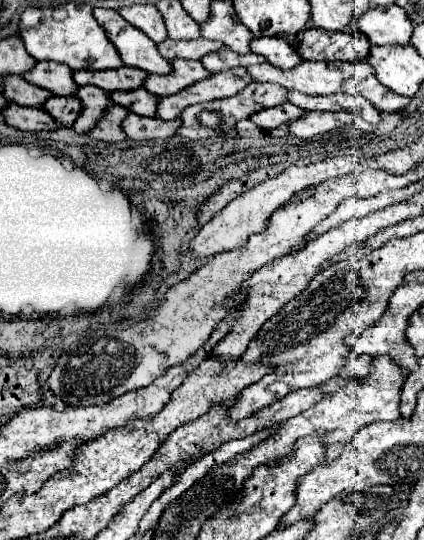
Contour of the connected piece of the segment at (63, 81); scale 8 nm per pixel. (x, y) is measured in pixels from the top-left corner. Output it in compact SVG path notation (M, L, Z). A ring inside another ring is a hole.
M38 62L34 70L24 76L28 82L50 90L56 96L72 96L78 92L78 84L74 84L74 72L66 64L58 62Z

